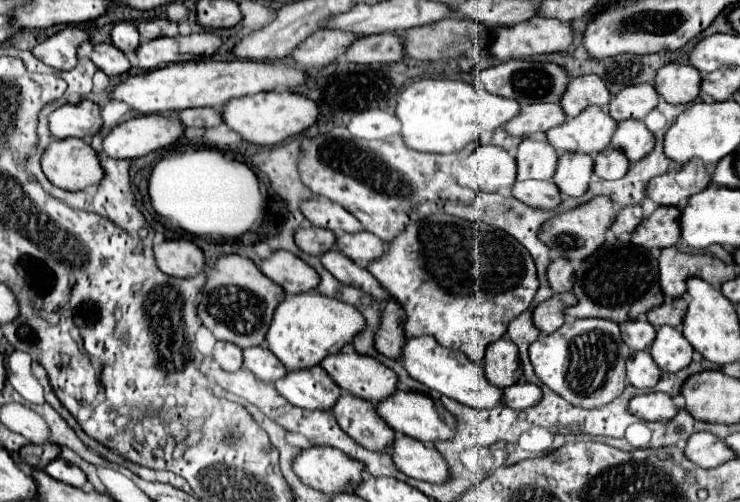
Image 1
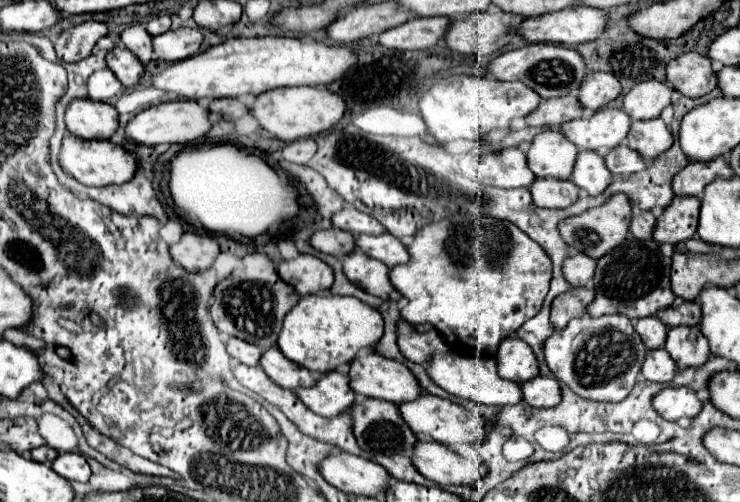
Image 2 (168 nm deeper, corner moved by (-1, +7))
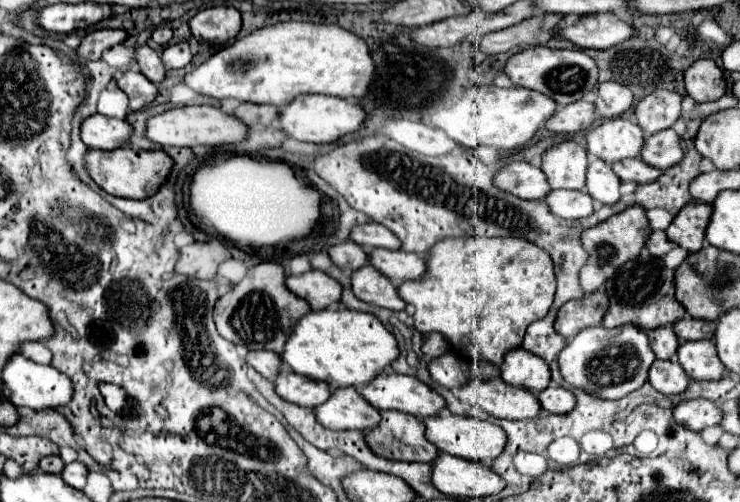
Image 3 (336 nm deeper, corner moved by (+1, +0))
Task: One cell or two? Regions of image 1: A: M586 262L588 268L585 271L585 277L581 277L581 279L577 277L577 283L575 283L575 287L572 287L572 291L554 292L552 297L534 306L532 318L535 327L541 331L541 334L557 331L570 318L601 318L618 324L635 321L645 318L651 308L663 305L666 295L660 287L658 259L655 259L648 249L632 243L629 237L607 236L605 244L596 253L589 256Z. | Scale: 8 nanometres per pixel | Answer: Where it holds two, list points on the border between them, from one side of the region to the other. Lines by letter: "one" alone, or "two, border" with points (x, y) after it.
A: two, border (572, 291), (576, 302), (563, 312), (567, 319)

